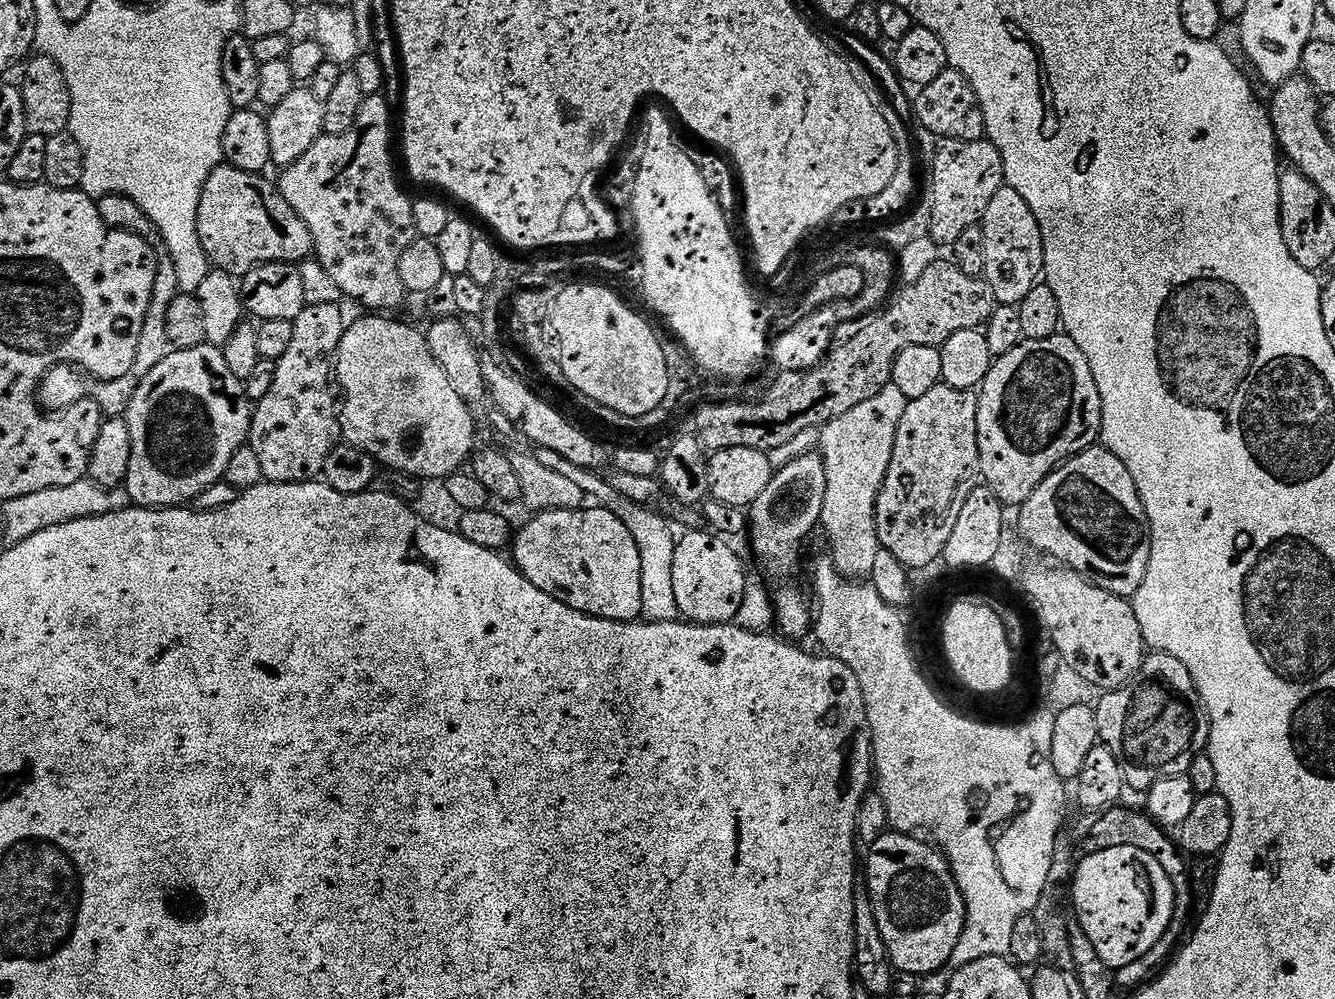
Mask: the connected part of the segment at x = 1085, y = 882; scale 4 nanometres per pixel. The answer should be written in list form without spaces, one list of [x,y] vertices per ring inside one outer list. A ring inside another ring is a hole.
[[[1104,852],[1103,856],[1092,856],[1084,868],[1080,868],[1080,880],[1076,880],[1076,904],[1080,904],[1080,918],[1082,930],[1086,937],[1093,943],[1094,950],[1101,962],[1111,970],[1117,968],[1131,969],[1132,965],[1132,872],[1130,866],[1130,856],[1126,852]]]

